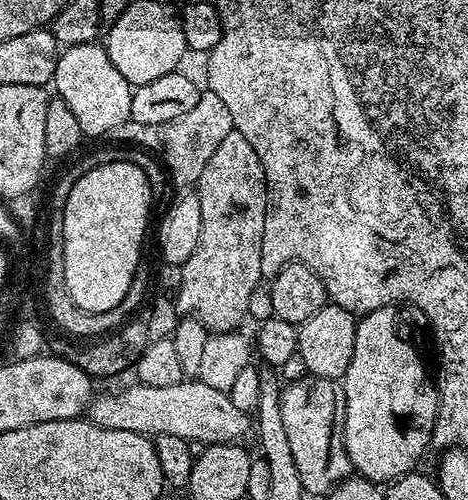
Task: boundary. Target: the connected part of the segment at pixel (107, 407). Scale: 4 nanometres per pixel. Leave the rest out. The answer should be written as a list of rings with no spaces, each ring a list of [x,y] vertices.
[[[184,380],[169,384],[165,388],[134,384],[128,390],[116,394],[103,394],[92,397],[89,407],[90,421],[97,426],[128,430],[154,436],[168,434],[181,436],[192,444],[242,443],[247,433],[252,433],[252,419],[233,405],[230,393],[226,390],[209,388],[209,384],[198,380]]]

